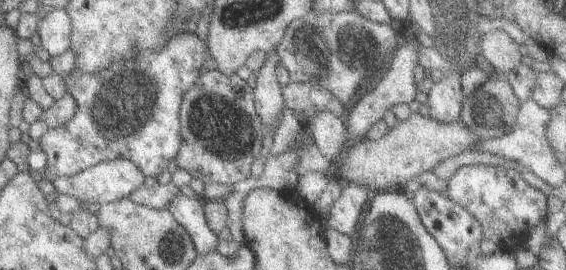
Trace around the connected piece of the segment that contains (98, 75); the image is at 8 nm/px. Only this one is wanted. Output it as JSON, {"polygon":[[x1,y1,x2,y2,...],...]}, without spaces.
{"polygon":[[182,32,167,39,159,48,140,50,131,58,113,61,103,70,82,73,73,69,63,78,66,94,75,101,72,117,59,126,47,128,38,138,39,150,46,155,46,164,42,169,44,177,51,182,60,176,73,176,104,160,126,158,136,165,143,177,156,178,179,150,179,105,183,93,190,89,203,71,206,49,194,32]]}

